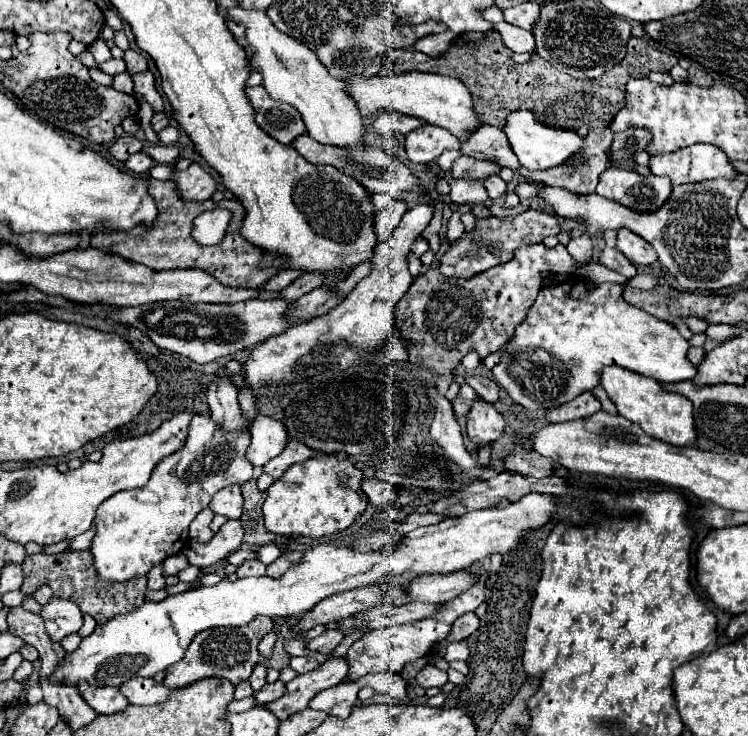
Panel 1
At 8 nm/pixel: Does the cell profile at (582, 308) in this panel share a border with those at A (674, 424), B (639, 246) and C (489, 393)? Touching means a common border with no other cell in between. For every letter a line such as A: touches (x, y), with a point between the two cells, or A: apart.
A: touches (630, 370)
B: apart
C: touches (497, 383)

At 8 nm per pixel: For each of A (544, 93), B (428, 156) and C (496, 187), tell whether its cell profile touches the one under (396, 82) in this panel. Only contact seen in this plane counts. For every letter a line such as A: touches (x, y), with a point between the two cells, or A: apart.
A: touches (445, 75)
B: touches (446, 130)
C: apart

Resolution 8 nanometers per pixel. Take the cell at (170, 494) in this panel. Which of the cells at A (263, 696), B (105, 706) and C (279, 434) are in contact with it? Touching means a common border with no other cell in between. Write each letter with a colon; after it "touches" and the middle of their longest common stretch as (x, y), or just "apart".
A: apart
B: apart
C: touches (247, 448)

